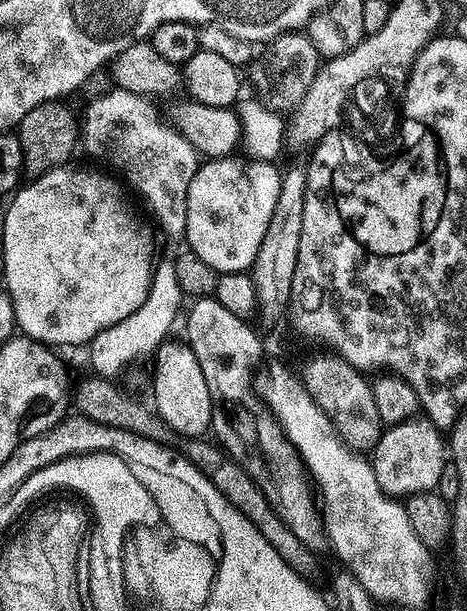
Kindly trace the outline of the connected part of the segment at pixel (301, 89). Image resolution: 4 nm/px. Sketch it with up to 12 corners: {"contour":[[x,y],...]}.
{"contour":[[307,33],[277,35],[246,78],[265,108],[295,112],[322,59]]}

